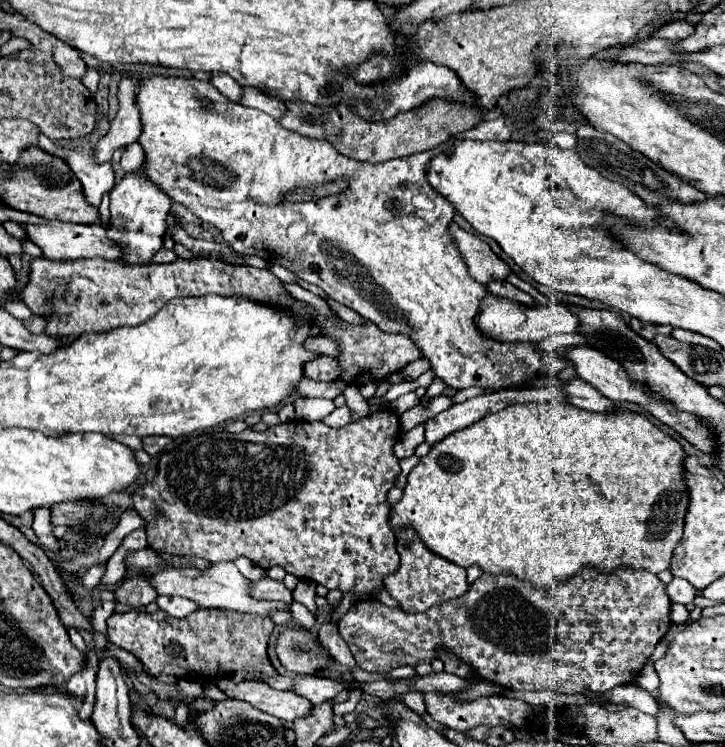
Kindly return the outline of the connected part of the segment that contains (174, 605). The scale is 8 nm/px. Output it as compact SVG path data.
M160 595L160 597L156 599L156 603L158 603L158 607L160 607L162 611L166 611L168 615L178 617L178 619L188 617L190 613L194 613L194 611L198 609L198 605L196 605L194 601L184 599L184 597L166 597L166 595Z

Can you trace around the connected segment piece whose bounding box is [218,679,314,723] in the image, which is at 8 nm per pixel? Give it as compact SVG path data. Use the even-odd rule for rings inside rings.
M220 679L218 687L228 693L232 699L248 701L256 709L274 715L282 721L292 723L300 715L308 715L312 711L314 703L308 701L306 697L294 693L294 691L276 691L266 683L260 681L242 681L234 683L230 679Z

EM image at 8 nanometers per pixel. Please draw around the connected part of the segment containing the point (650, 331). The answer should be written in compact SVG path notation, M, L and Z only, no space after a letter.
M636 317L630 319L630 329L634 329L638 335L642 335L648 341L652 341L654 335L658 335L658 333L662 333L662 335L670 335L672 333L672 327L668 327L668 325L650 325L650 323L642 325Z

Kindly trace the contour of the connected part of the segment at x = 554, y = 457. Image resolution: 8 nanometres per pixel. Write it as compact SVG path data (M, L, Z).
M518 403L510 405L498 413L490 413L482 417L478 423L460 429L440 443L436 443L428 455L420 457L420 463L410 471L408 483L404 487L404 495L398 505L392 507L390 513L390 525L396 531L398 527L412 525L426 547L440 557L460 565L480 565L484 573L514 573L518 579L532 581L536 587L556 587L560 581L572 577L576 571L582 569L582 565L596 565L602 569L616 569L620 565L630 565L634 569L646 569L652 573L666 571L670 567L672 551L676 543L682 537L684 531L684 519L688 513L688 487L684 483L684 459L686 453L682 445L660 431L656 425L648 421L648 417L618 409L618 411L584 411L578 407L572 407L570 403Z

